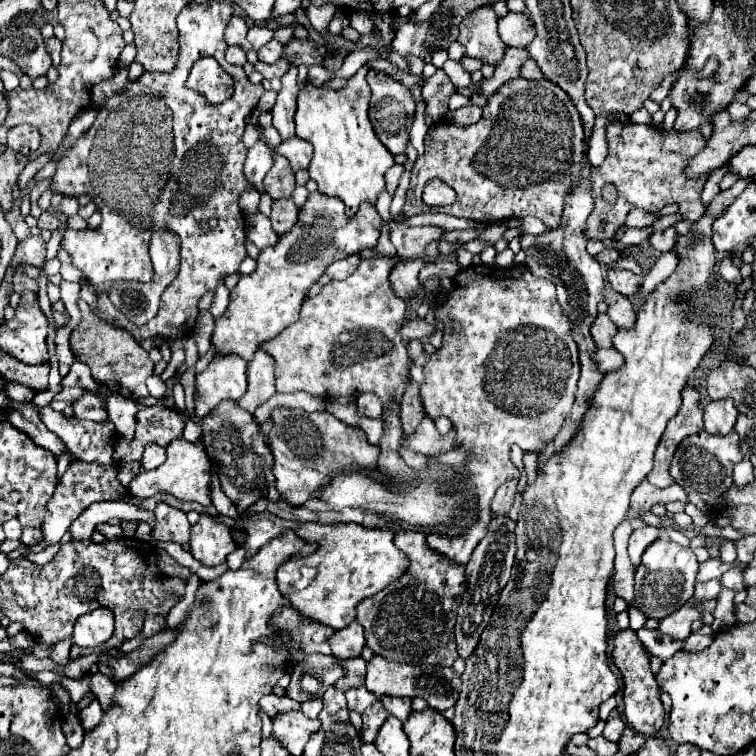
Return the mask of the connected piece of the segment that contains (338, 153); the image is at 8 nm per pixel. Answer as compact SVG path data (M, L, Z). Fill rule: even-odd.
M360 67L346 87L338 91L304 85L296 109L296 135L314 145L314 157L308 167L310 177L318 183L322 195L334 195L344 201L346 217L354 217L362 201L376 203L378 195L386 191L384 175L394 165L394 155L378 141L368 119L370 87L366 73L368 67Z

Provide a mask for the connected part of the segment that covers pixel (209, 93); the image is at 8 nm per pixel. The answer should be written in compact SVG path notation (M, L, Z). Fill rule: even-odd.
M204 57L194 63L190 77L186 81L186 87L196 91L198 95L206 97L214 105L224 103L234 93L232 77L212 57Z

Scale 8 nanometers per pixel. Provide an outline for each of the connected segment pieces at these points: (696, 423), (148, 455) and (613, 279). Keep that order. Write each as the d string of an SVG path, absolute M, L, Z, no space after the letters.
M686 386L682 392L682 407L676 417L670 420L666 427L666 433L662 435L660 447L656 449L654 457L654 469L648 475L648 481L656 487L670 487L674 483L674 477L670 477L670 463L678 449L678 445L704 429L702 421L702 403L700 394L691 386Z
M150 443L144 447L144 455L142 455L142 467L144 469L154 469L160 467L166 461L166 449L160 447L158 443Z
M608 269L606 281L614 291L622 295L636 295L642 287L642 275L636 275L626 269Z

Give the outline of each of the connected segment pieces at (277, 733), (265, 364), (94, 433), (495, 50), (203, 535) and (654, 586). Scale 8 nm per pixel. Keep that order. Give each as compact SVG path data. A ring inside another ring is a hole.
M288 711L272 719L272 733L292 755L300 755L310 733L318 729L318 725L318 719L308 719L302 711Z
M258 349L254 359L248 363L248 391L246 395L238 401L242 409L248 409L254 413L254 409L268 401L276 393L274 385L274 357L268 355L264 349Z
M40 407L40 413L42 413L42 421L46 423L46 427L56 433L58 437L62 437L62 441L66 441L70 453L74 453L78 459L82 461L96 461L100 465L110 465L114 459L112 459L112 453L114 453L114 445L116 445L116 427L110 419L102 421L102 423L96 423L96 421L80 421L76 417L66 417L50 407Z
M490 5L478 7L474 13L470 13L470 15L460 23L460 35L458 35L458 41L464 45L468 57L482 59L482 63L498 65L498 63L504 59L506 43L498 37L498 15L494 13L494 9L492 9Z
M200 515L200 521L192 527L190 553L206 567L226 563L226 557L236 549L230 529L216 523L210 515Z
M656 539L654 545L650 545L650 549L646 549L646 553L642 555L642 565L634 575L636 599L632 601L632 607L636 607L646 617L654 619L662 619L674 613L674 609L680 609L690 601L694 593L696 573L698 573L698 561L690 547L680 547L672 541Z

